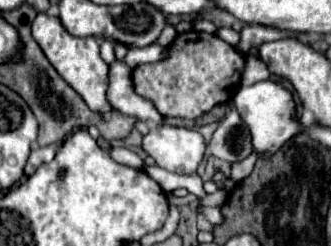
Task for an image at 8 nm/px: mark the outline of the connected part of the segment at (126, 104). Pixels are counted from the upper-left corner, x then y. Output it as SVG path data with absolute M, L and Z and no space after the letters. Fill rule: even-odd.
M123 61L111 63L111 67L109 67L109 101L111 101L111 105L117 111L121 111L125 115L133 115L141 121L151 119L151 121L163 123L165 117L157 111L157 107L149 99L133 93L129 73L131 73L131 67L127 67Z

